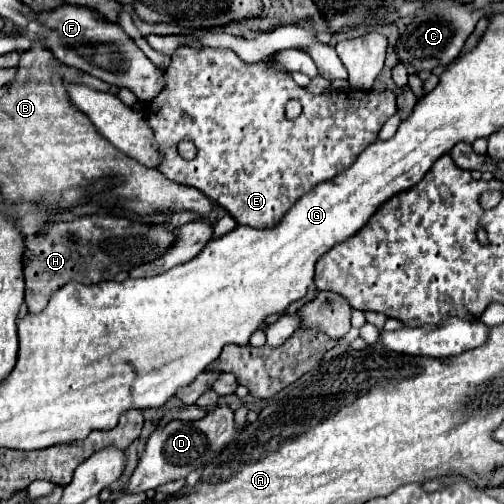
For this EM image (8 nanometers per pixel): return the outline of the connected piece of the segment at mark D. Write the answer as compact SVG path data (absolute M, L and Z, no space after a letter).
M228 405L216 407L210 411L204 419L182 423L182 421L170 421L164 429L156 429L148 443L142 459L138 461L138 467L134 475L130 477L128 491L130 493L142 493L148 489L156 489L158 485L184 479L192 471L200 471L204 465L208 465L224 447L232 445L238 437L238 429L234 423L234 411Z

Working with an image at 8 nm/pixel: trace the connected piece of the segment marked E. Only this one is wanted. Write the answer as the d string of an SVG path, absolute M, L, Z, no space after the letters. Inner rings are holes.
M180 45L172 59L170 59L170 65L164 69L164 89L150 101L144 105L144 117L156 137L156 143L160 145L160 165L158 165L158 171L162 175L166 175L168 179L172 179L174 183L182 183L182 185L190 185L190 187L196 187L198 191L202 191L206 197L210 197L212 201L216 201L220 207L224 207L234 219L238 225L250 225L250 227L256 227L256 229L268 229L268 227L274 227L280 223L280 219L288 213L288 209L302 197L306 195L308 191L312 191L318 183L322 181L328 181L328 179L334 179L338 173L346 171L352 161L356 161L356 157L370 145L378 139L378 131L382 129L382 125L396 113L396 95L392 91L384 91L384 93L374 93L374 91L356 91L356 89L338 89L338 91L326 91L326 93L320 93L320 95L312 95L310 91L306 91L304 87L298 87L292 79L292 73L290 71L284 71L276 65L274 61L274 55L268 55L264 59L260 59L258 63L244 63L232 49L212 49L212 47L200 47L200 49L194 49L194 47L188 47L188 45ZM292 99L298 99L302 103L302 113L300 117L296 117L294 121L288 121L284 117L284 107L288 101ZM188 137L194 141L196 149L198 149L198 155L192 159L192 161L184 161L180 159L178 155L178 143Z

